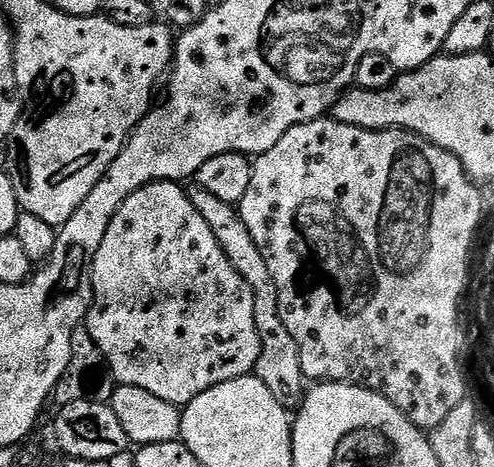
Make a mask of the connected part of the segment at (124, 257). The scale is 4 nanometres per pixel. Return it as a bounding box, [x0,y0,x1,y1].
[86,183,260,408]

